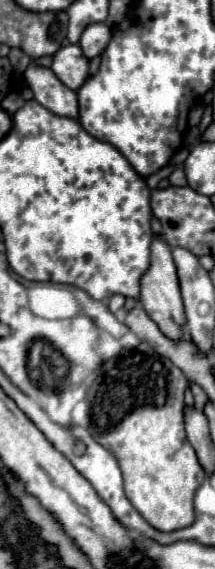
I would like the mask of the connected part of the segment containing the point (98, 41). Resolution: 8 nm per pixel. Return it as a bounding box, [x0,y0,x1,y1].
[80,23,112,59]

